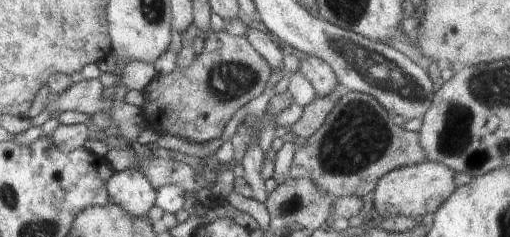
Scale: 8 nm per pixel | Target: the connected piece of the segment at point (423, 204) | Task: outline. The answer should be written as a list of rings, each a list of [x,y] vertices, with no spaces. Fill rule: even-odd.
[[[421,161],[419,164],[410,164],[388,171],[377,180],[374,189],[374,208],[380,218],[404,215],[404,217],[422,217],[433,213],[454,193],[456,173],[440,163]]]

